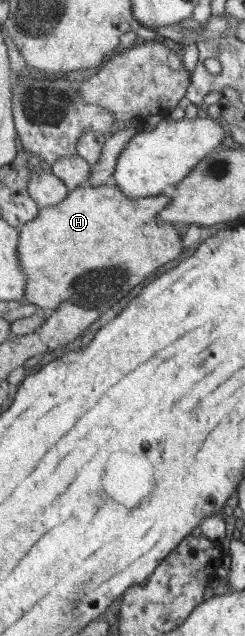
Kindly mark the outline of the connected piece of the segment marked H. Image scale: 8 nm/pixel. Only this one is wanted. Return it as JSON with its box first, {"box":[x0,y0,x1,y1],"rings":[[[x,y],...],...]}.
{"box":[18,182,184,311],"rings":[[[110,182],[102,186],[92,187],[90,185],[81,185],[80,187],[70,190],[67,198],[56,206],[42,207],[37,213],[37,216],[29,221],[26,225],[18,228],[19,231],[19,264],[22,271],[27,275],[26,287],[24,294],[24,302],[32,304],[36,309],[41,311],[52,311],[56,309],[62,302],[72,302],[81,305],[82,307],[96,307],[107,309],[116,305],[122,297],[126,297],[134,287],[138,287],[138,283],[142,283],[144,279],[148,279],[158,267],[162,267],[162,263],[170,263],[172,259],[178,259],[180,254],[184,252],[183,241],[180,236],[180,231],[176,229],[175,224],[165,224],[157,219],[157,215],[166,209],[166,206],[171,202],[170,193],[167,192],[158,194],[157,196],[147,198],[131,198],[124,195],[124,192],[116,185]]]}

